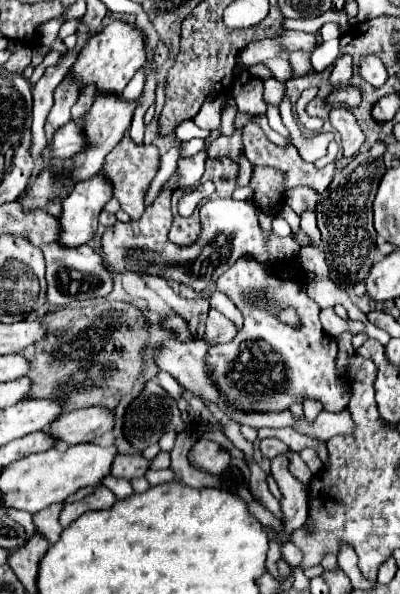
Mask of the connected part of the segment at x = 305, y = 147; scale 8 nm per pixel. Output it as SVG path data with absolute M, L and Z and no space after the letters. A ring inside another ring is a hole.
M286 94L280 102L280 116L282 116L284 126L290 132L290 142L294 146L298 146L298 152L302 158L306 158L308 162L316 162L318 158L322 158L326 154L326 146L332 142L332 134L320 134L316 138L304 138L300 128L298 128L298 122L294 120L294 116L290 112L290 100Z

